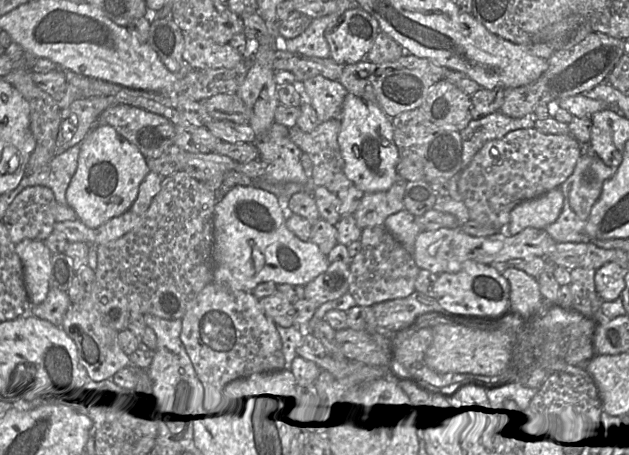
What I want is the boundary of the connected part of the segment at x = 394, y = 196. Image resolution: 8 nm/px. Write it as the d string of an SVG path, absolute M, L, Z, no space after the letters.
M398 179L386 191L364 193L354 213L358 227L362 230L367 227L384 226L388 216L404 210L403 196L406 182Z

